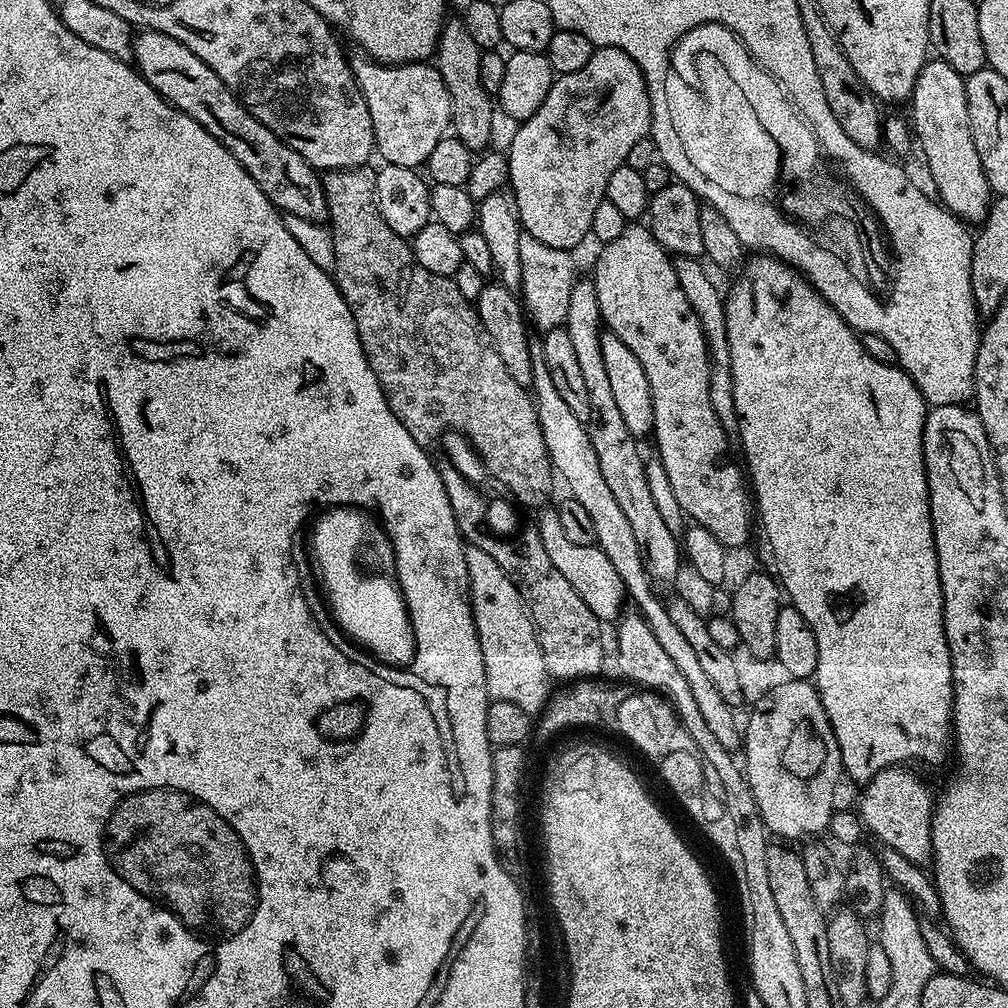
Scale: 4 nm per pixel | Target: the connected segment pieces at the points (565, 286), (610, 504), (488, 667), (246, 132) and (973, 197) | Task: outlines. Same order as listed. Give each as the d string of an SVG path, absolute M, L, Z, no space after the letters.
M521 231L518 254L521 255L522 265L520 296L529 317L535 319L535 324L542 332L561 327L570 304L570 293L578 279L578 267L574 262L573 253L565 248L546 246L529 232Z
M533 372L531 378L530 388L533 400L536 401L536 413L539 415L539 424L542 426L548 458L553 464L553 469L559 474L559 477L561 474L564 478L570 490L571 499L580 502L593 519L597 547L600 547L613 563L614 570L618 571L618 576L623 580L627 597L631 603L633 600L637 613L642 615L647 625L650 626L650 630L653 630L654 638L661 643L662 650L666 651L666 654L674 660L678 670L686 676L686 682L693 691L693 697L697 700L698 710L701 711L706 726L713 732L714 738L717 738L718 742L728 751L737 751L742 744L742 730L740 722L736 720L737 713L722 698L722 694L719 693L714 682L707 677L707 673L703 672L703 667L698 657L695 656L690 642L683 637L678 626L671 621L663 599L660 600L656 596L655 585L645 570L644 560L641 558L641 551L638 542L635 541L630 522L619 508L614 494L610 491L610 486L606 483L606 478L602 475L602 470L599 469L598 456L594 451L594 446L591 445L585 421L578 419L570 406L563 401L561 394L554 387L550 373Z
M468 544L464 553L466 574L470 578L472 617L482 646L488 695L492 700L514 702L514 706L522 706L522 710L539 714L550 699L550 677L528 606L514 582L510 582L506 570L502 570L486 550L478 550L478 546Z
M140 30L132 41L132 60L140 75L150 82L159 96L178 111L194 118L198 126L218 138L218 142L222 142L222 146L242 162L246 174L258 182L258 190L262 190L262 194L266 194L284 216L306 218L315 224L327 221L326 194L317 169L311 168L302 154L290 150L286 142L262 126L262 122L258 122L258 118L254 118L254 114L241 104L239 96L229 90L222 78L218 78L202 58L198 58L198 54L186 50L182 42L174 42L174 38L166 34Z
M929 59L914 82L910 97L910 128L915 143L916 140L920 143L920 152L928 163L928 172L932 175L939 203L952 215L959 216L961 221L980 222L988 215L990 189L978 158L978 150L974 146L974 134L970 130L964 81L965 77L944 60Z

